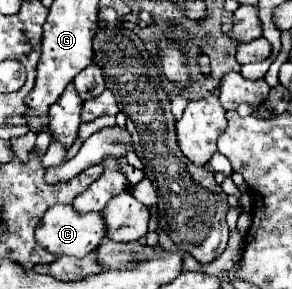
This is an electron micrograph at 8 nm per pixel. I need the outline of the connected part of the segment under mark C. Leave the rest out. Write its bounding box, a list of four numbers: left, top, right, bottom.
[36,205,106,257]

